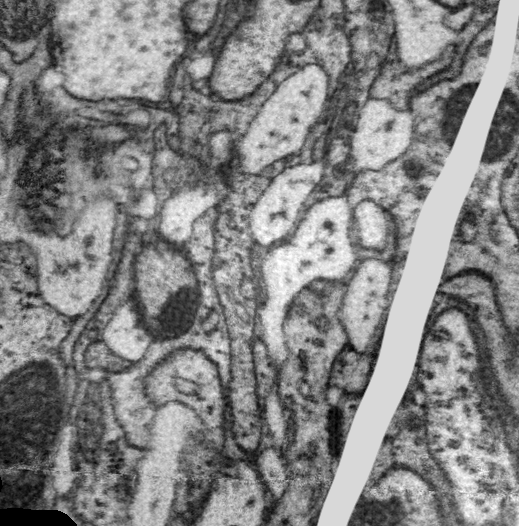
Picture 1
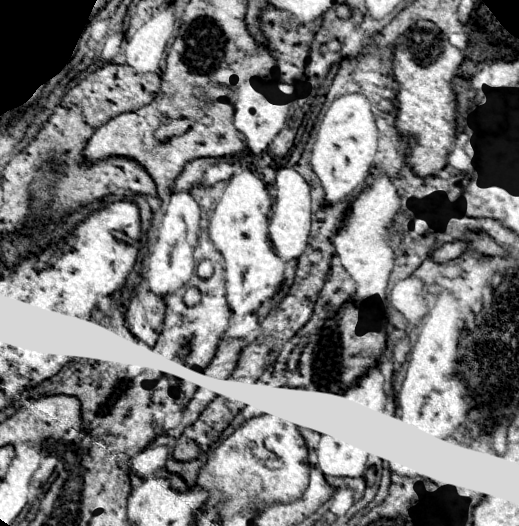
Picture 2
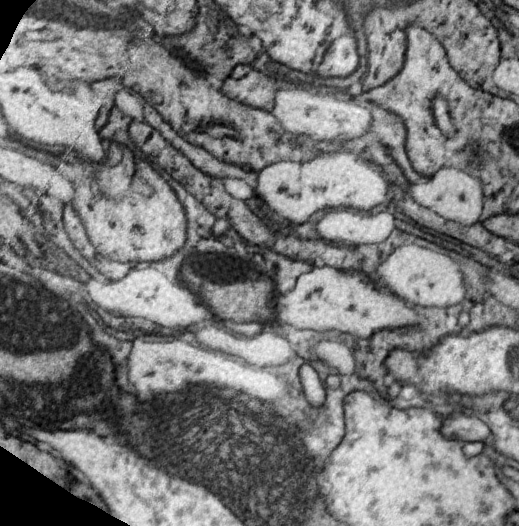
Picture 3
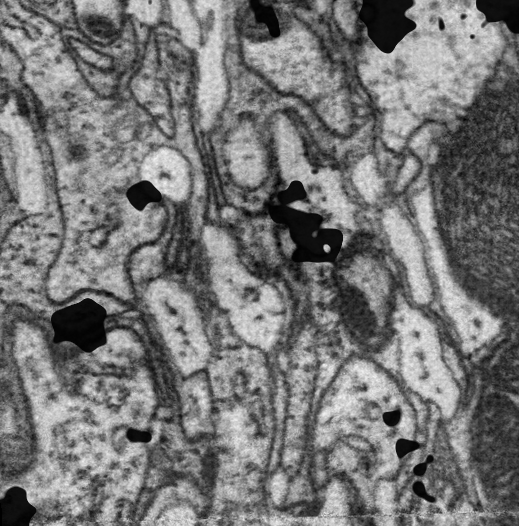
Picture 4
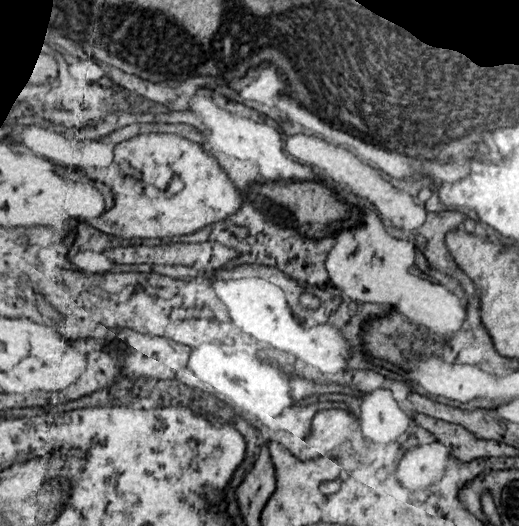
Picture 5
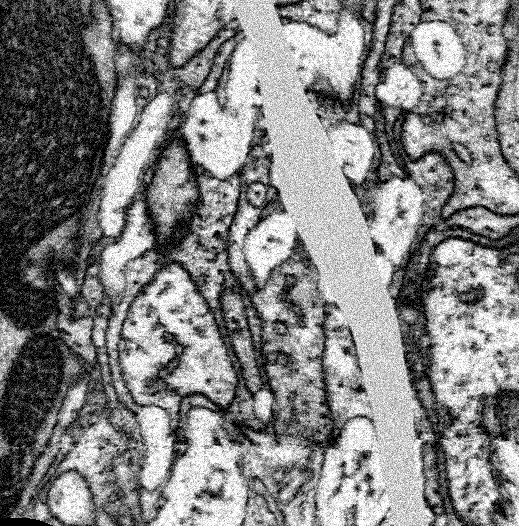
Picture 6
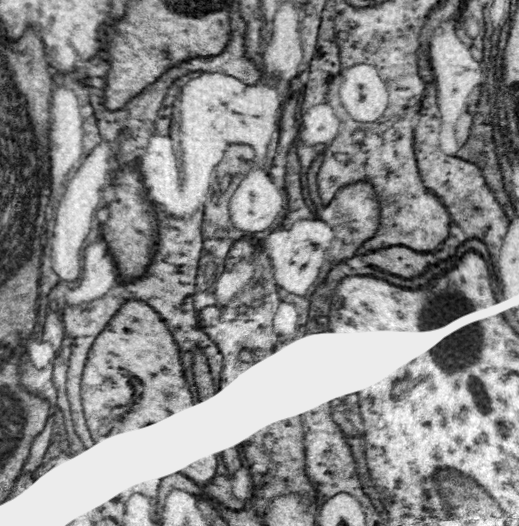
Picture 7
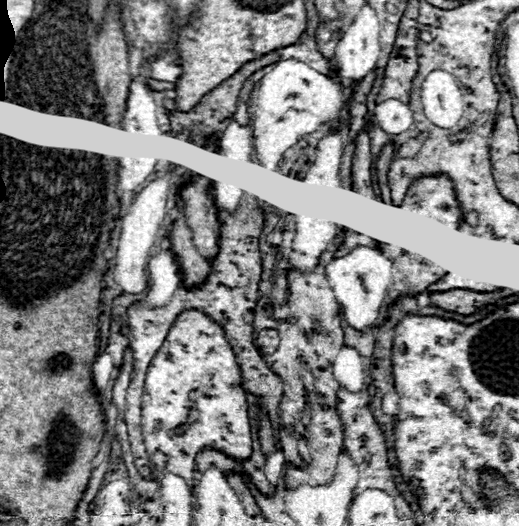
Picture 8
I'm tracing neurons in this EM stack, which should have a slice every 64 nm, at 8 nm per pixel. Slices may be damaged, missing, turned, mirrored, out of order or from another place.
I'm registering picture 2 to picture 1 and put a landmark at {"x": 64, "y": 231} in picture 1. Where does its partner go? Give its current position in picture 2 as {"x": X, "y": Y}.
{"x": 455, "y": 370}

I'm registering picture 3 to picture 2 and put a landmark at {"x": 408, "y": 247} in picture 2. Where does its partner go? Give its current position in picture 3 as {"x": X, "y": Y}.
{"x": 317, "y": 341}

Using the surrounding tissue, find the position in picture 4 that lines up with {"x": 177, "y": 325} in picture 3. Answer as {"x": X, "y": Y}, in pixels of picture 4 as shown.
{"x": 428, "y": 327}

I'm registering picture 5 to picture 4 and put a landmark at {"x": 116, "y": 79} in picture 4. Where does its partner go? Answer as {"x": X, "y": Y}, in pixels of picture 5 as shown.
{"x": 466, "y": 479}

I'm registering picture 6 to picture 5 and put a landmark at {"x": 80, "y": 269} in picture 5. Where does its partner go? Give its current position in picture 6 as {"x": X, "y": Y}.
{"x": 274, "y": 421}

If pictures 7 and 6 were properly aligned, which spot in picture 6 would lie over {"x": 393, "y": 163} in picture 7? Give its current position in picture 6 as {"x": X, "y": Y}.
{"x": 471, "y": 128}

